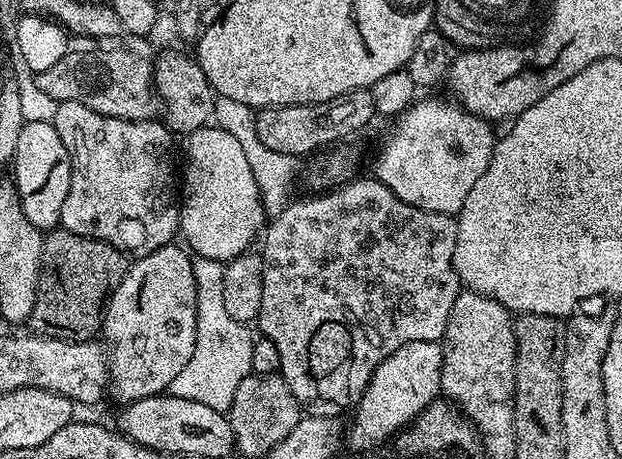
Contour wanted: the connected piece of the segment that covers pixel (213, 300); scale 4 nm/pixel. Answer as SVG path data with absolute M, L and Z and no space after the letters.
M196 257L193 261L193 280L197 284L197 340L193 344L193 356L181 373L173 379L169 391L181 400L197 400L227 412L233 404L233 396L241 380L252 373L251 361L255 338L244 323L233 320L225 308L224 263Z

